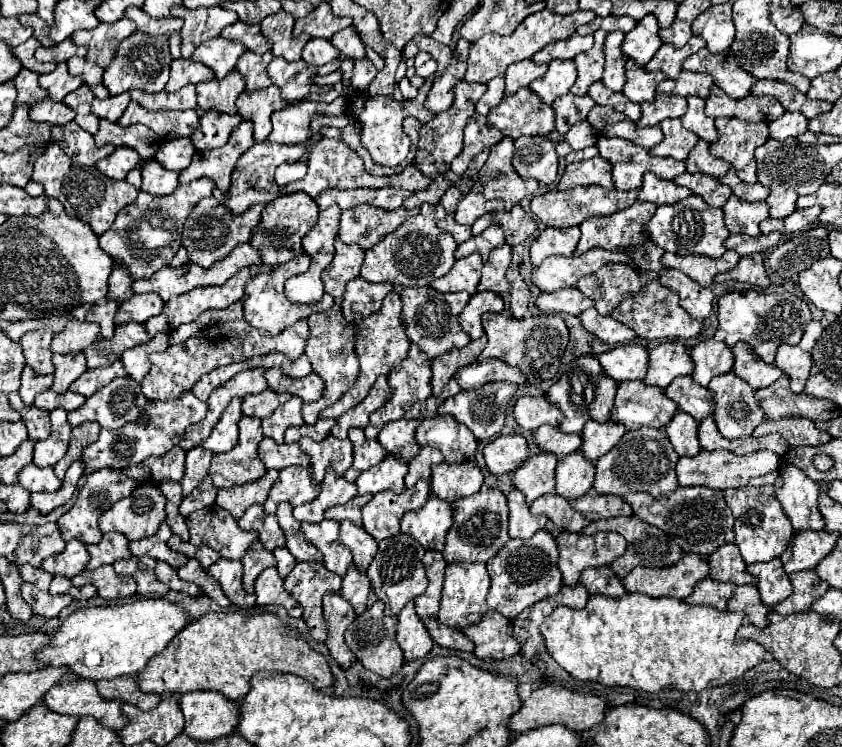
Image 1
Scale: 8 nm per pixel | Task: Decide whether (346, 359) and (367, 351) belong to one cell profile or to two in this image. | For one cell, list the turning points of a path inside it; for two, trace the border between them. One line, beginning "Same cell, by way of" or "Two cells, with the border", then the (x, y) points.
Two cells, with the border (319, 418), (319, 414), (326, 407), (333, 405), (340, 399), (348, 389), (351, 389), (358, 378), (359, 361), (354, 351), (354, 325)

